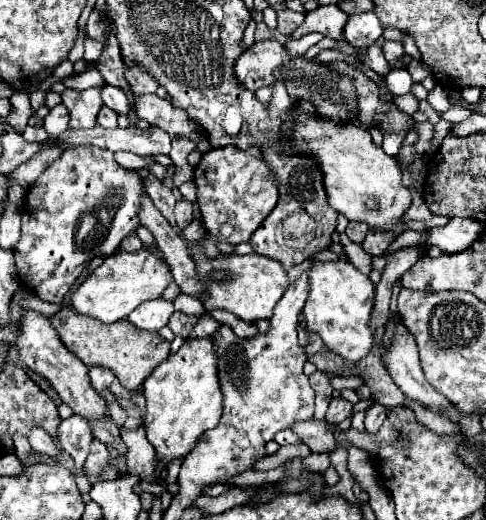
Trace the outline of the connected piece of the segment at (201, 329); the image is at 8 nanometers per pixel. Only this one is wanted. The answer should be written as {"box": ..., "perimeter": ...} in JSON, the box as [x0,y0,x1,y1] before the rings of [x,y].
{"box":[189,313,218,339],"perimeter":[[[205,313],[191,331],[189,338],[195,339],[209,337],[214,331],[216,331],[216,329],[218,329],[218,322],[209,316],[209,314]]]}

